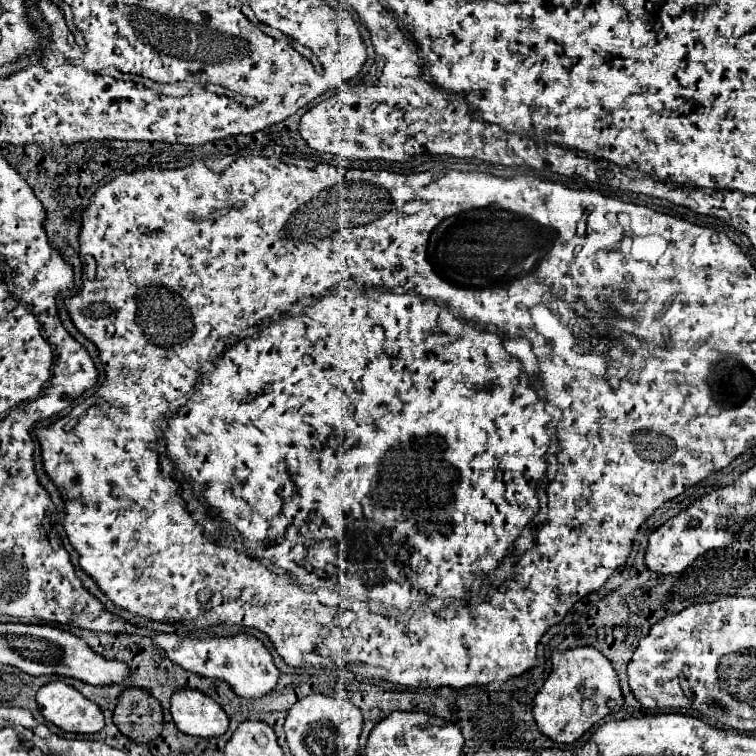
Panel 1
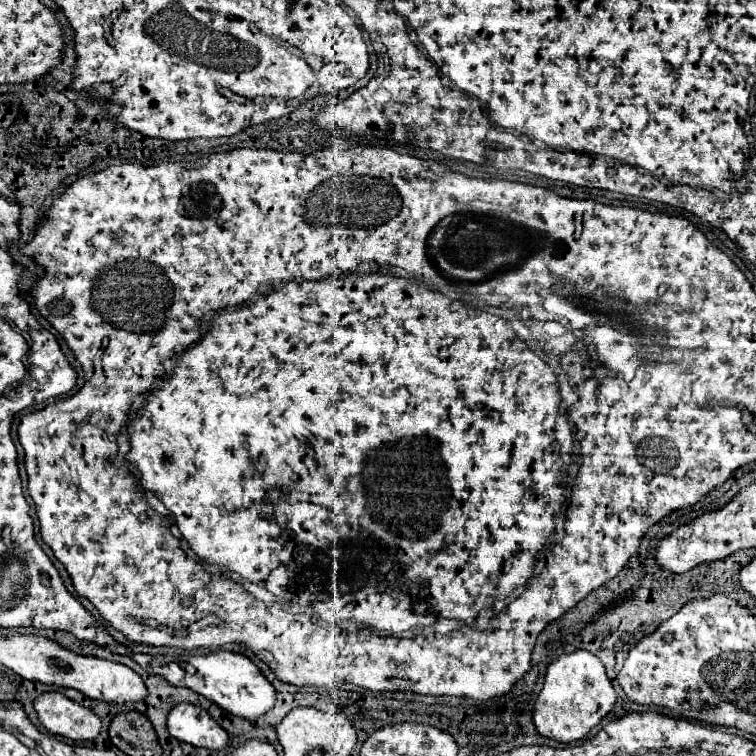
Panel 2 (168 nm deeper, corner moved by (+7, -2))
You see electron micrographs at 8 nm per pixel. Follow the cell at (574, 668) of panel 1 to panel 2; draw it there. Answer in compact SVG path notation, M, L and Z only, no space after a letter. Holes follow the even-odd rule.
M575 650L571 654L563 654L559 660L547 666L543 690L535 700L533 722L541 736L571 744L585 738L589 730L613 710L615 700L615 688L611 686L601 660L587 650Z

